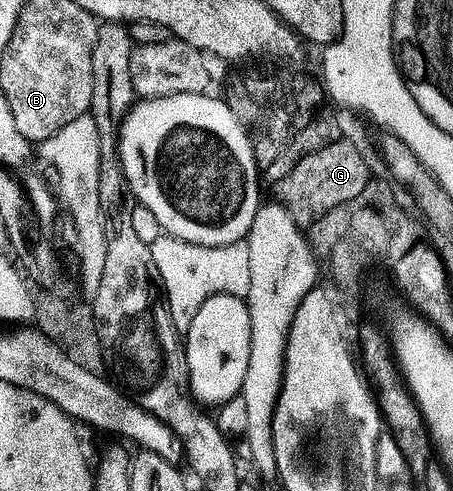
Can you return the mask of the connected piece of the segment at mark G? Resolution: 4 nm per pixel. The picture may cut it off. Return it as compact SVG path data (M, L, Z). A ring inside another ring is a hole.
M347 140L331 141L318 148L318 151L307 153L297 159L296 165L280 184L282 190L281 205L296 220L303 232L309 231L316 220L320 220L335 204L351 202L360 197L364 188L372 181L372 167L365 156L357 151L353 143Z

